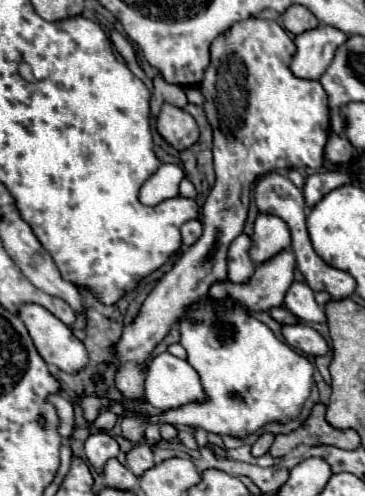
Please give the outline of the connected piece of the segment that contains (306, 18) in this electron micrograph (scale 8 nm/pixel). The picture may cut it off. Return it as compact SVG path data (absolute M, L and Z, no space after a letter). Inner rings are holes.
M290 5L284 15L284 29L298 35L298 33L304 33L308 29L314 29L318 27L318 19L312 15L312 11L308 11L304 5Z

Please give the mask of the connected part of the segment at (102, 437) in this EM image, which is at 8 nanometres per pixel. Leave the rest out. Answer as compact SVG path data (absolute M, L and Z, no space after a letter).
M104 431L92 433L92 435L86 439L84 449L86 449L86 457L88 457L90 465L92 465L96 471L102 471L104 463L120 453L120 447L118 447L116 439L110 437L110 435L104 433Z

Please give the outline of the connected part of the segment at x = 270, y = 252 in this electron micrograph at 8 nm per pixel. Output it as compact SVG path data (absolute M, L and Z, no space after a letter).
M258 215L254 223L250 259L260 265L290 247L288 225L276 215Z

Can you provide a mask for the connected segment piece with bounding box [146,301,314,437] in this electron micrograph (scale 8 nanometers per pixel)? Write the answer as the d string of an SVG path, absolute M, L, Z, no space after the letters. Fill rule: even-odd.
M202 301L198 311L194 311L188 319L194 319L192 323L182 319L180 321L180 345L188 353L188 363L196 369L200 375L202 387L204 387L204 399L192 401L188 405L180 405L176 409L168 409L160 415L146 417L146 423L170 423L170 425L200 425L206 431L218 433L218 435L236 435L244 437L248 433L258 431L268 421L288 421L300 413L302 403L310 395L312 387L312 363L290 349L286 343L276 339L276 335L262 325L262 321L254 319L242 309L228 311L222 303L214 301ZM236 391L240 399L230 399L230 393Z

